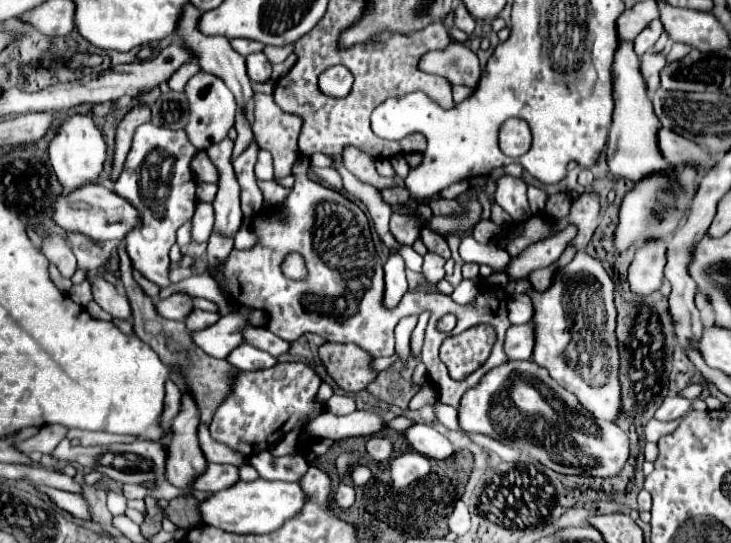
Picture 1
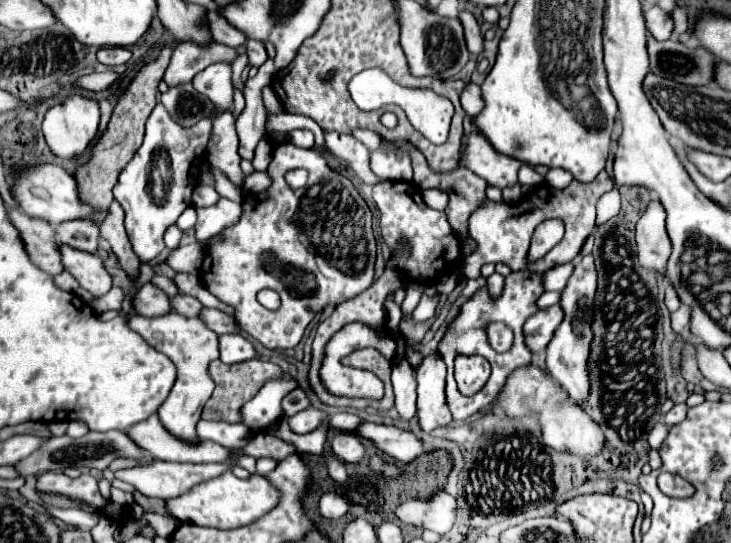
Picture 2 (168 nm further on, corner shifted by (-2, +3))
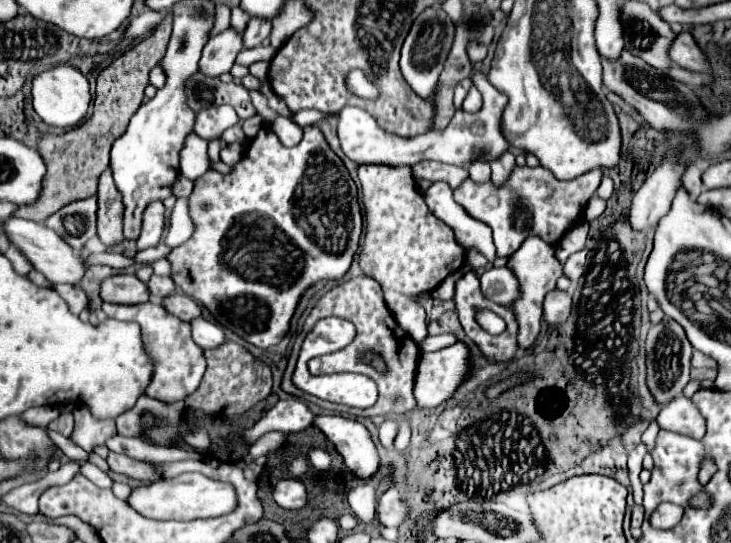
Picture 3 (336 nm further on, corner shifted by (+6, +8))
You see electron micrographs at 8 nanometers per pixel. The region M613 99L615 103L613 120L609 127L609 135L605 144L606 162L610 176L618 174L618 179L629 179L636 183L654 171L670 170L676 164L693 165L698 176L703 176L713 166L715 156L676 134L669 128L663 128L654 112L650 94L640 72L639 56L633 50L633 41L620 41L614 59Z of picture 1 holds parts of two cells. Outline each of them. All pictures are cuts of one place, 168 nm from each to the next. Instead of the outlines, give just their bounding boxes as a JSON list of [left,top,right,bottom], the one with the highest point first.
[[605,41,672,183],[656,125,715,176]]

